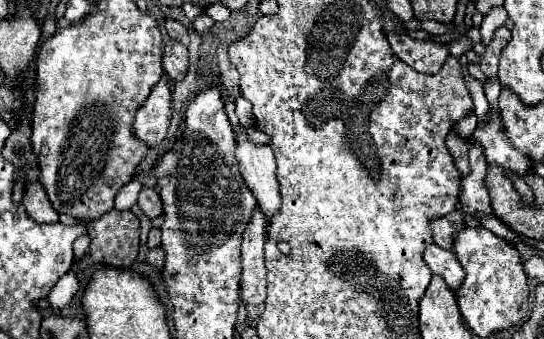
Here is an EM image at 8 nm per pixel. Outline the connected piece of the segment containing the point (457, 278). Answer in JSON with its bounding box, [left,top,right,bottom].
[424,244,466,292]

